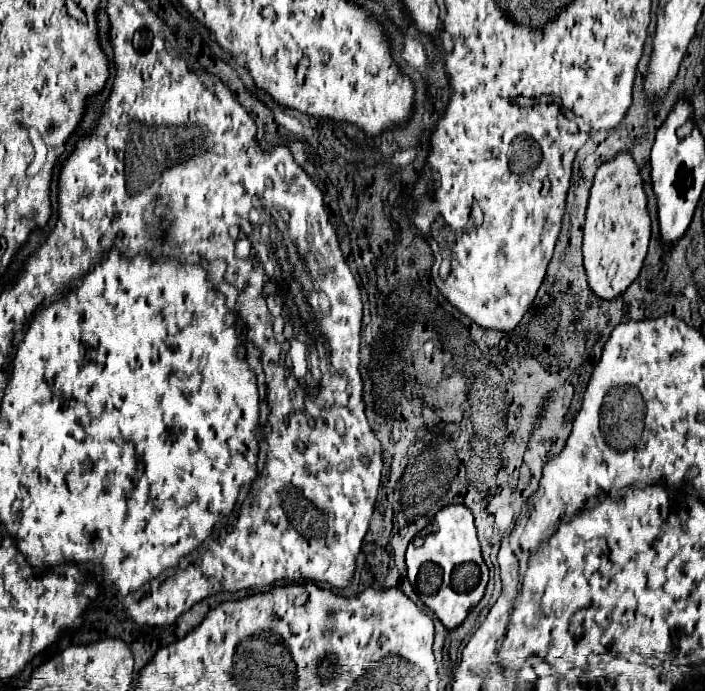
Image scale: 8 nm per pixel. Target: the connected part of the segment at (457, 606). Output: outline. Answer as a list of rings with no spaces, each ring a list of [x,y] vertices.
[[[451,504],[451,506],[445,506],[443,510],[439,510],[439,514],[433,518],[433,522],[427,528],[423,528],[415,536],[415,540],[411,540],[411,544],[407,548],[407,570],[409,570],[409,582],[417,590],[421,602],[439,618],[439,622],[447,630],[459,628],[463,624],[463,620],[467,618],[467,614],[483,598],[487,578],[489,578],[489,568],[485,566],[485,562],[481,558],[481,546],[477,540],[471,510],[467,506],[457,506],[457,504]]]

